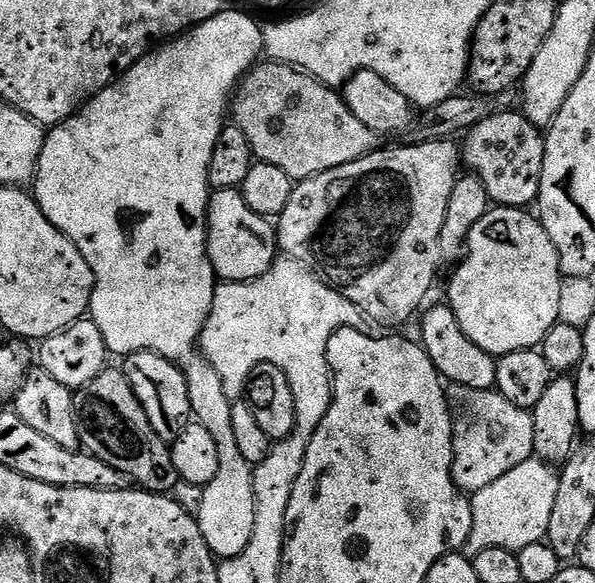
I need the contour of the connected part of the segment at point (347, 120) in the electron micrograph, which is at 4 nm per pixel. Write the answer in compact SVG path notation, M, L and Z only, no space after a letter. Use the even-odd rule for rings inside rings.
M261 62L250 68L242 76L240 84L237 85L231 97L231 120L232 123L239 126L239 130L243 130L243 134L247 134L247 142L251 142L253 155L260 163L279 166L279 170L283 170L283 174L287 174L294 182L309 180L312 176L323 174L335 166L343 166L347 162L355 162L367 155L368 152L377 151L379 147L377 133L367 130L367 126L363 126L363 122L359 122L359 118L355 118L355 114L351 114L351 110L345 104L345 97L340 91L330 88L328 84L321 84L313 76L310 76L308 72L301 71L300 68L290 68L288 64Z

